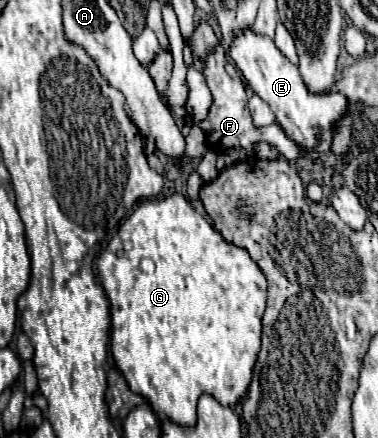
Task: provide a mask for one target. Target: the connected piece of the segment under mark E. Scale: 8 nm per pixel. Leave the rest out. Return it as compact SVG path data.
M242 28L234 34L228 46L228 56L234 60L236 68L250 84L252 92L258 94L272 108L272 112L276 114L276 122L284 128L284 132L304 148L316 146L318 130L332 128L348 106L348 100L342 94L308 94L298 68L290 64L290 60L276 48L270 36L254 34L252 28Z

